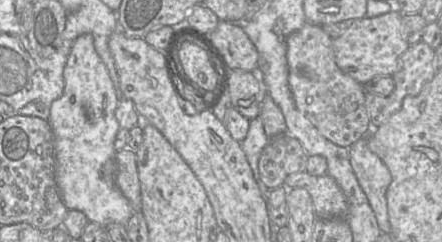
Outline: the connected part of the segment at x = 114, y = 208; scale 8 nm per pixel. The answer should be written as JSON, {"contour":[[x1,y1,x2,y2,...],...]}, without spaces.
{"contour":[[89,33,82,34,76,38,74,44,71,48,70,54,68,56,66,65,64,67,64,91,60,98,54,100,51,104,49,122,52,127,52,132,54,136,54,149,55,149,55,182,59,190,61,199,68,210,78,210,83,212,88,221,98,223,102,226,107,226,111,223,119,223,126,225,131,215,133,214,132,208,129,204,127,198,121,193,115,183,116,177,116,150,114,148,114,141,116,134,120,129,119,122,115,117,115,110,118,104,118,98,113,87,112,80,110,78,109,72,106,65,97,54,93,36]]}

